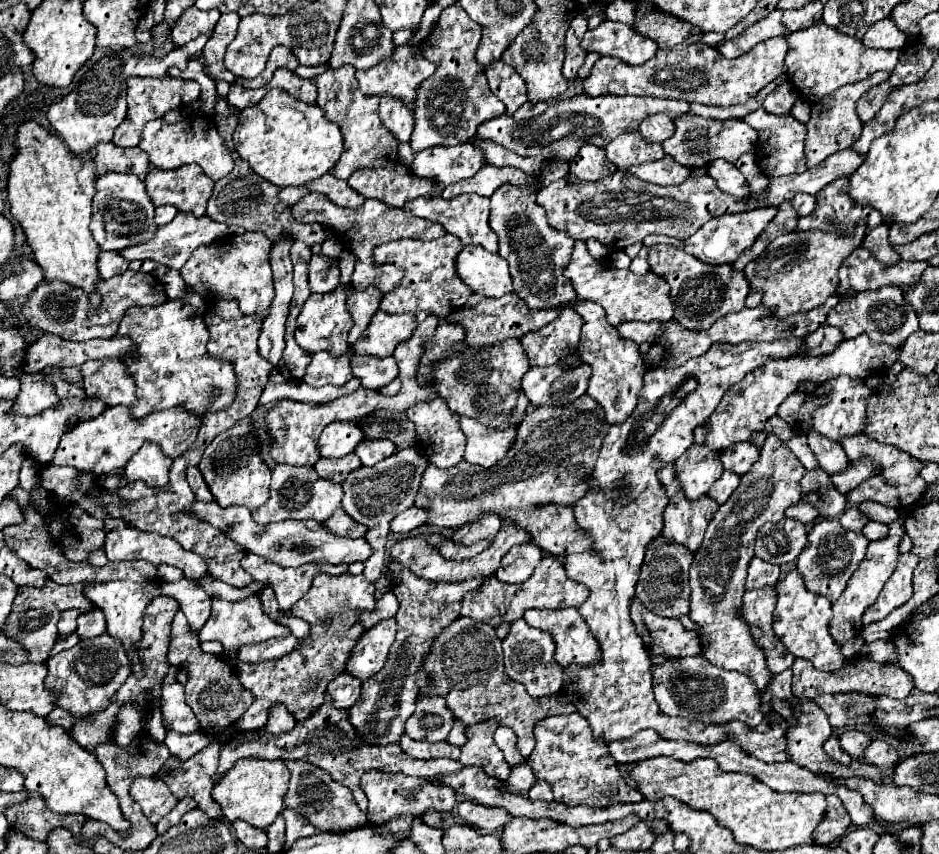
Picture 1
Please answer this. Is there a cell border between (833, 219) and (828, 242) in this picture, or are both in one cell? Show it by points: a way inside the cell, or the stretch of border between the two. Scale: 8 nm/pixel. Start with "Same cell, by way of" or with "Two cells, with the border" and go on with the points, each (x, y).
Two cells, with the border (797, 229), (800, 232), (824, 230), (824, 232), (839, 234), (842, 232), (852, 232), (856, 222), (861, 220), (867, 222), (868, 230)

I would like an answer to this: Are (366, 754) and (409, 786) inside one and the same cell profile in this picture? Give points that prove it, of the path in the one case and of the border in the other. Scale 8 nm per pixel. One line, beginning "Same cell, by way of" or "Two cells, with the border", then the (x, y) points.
Two cells, with the border (366, 812), (368, 799), (361, 785), (362, 776), (366, 772), (404, 773), (408, 776), (424, 777), (434, 781)

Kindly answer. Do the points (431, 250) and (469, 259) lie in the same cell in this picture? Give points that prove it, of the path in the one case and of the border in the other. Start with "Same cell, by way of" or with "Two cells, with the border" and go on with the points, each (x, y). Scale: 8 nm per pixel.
Two cells, with the border (464, 246), (463, 252), (459, 253), (458, 260), (456, 260), (456, 270), (459, 277), (464, 282), (467, 282), (467, 285), (470, 285), (474, 292)

